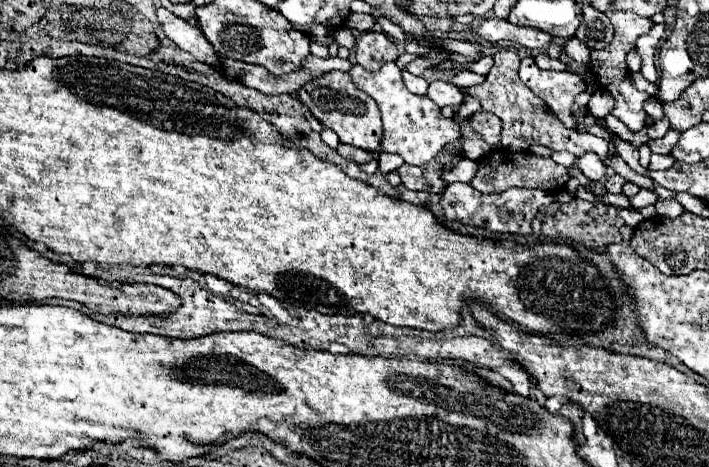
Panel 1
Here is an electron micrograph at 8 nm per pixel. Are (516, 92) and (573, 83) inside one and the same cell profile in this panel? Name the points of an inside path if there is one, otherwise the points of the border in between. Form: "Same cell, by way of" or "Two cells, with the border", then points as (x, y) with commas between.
Two cells, with the border (518, 73), (522, 83), (525, 83), (526, 87), (529, 87), (530, 91), (533, 91), (533, 94), (546, 104), (546, 107), (549, 107)

